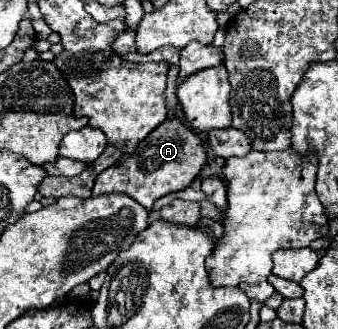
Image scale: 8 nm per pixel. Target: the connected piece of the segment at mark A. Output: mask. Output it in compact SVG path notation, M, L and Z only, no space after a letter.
M167 118L159 124L143 142L139 142L133 154L123 156L115 166L103 170L93 186L93 196L123 192L135 198L147 210L153 208L153 202L165 194L185 190L201 172L207 162L207 150L203 140L187 128L179 118Z

